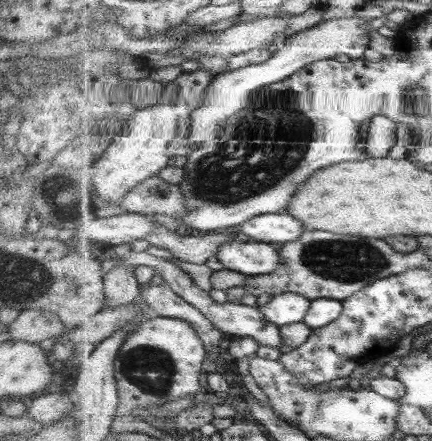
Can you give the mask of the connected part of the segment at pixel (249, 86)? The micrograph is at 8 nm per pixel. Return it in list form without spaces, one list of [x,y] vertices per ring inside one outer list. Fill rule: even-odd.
[[[360,16],[318,23],[286,38],[279,44],[279,49],[273,53],[268,62],[216,75],[212,85],[208,87],[204,104],[193,113],[192,152],[198,150],[203,142],[219,137],[223,120],[233,114],[240,113],[244,107],[252,104],[253,95],[260,88],[287,80],[299,70],[303,70],[306,66],[320,60],[335,59],[336,56],[340,55],[346,55],[350,60],[364,58],[364,52],[368,50],[370,42],[372,42],[368,27],[370,27],[370,20],[360,18]]]

